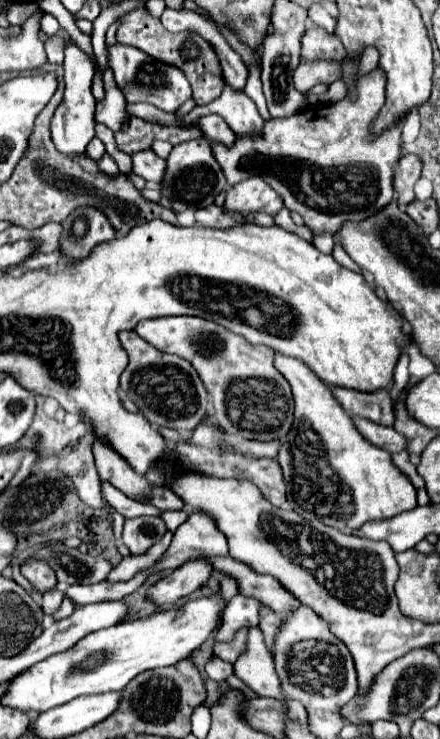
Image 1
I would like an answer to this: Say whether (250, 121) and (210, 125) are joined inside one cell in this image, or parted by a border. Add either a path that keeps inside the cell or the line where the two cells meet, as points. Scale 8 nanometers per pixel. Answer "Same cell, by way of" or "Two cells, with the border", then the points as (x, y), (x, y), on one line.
Two cells, with the border (196, 125), (202, 115), (206, 116), (215, 113), (225, 119), (225, 122), (236, 135)

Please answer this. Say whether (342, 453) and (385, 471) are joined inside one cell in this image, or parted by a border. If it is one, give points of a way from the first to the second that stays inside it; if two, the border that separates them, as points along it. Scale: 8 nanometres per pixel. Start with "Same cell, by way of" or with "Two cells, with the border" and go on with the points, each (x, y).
Same cell, by way of (363, 463)

